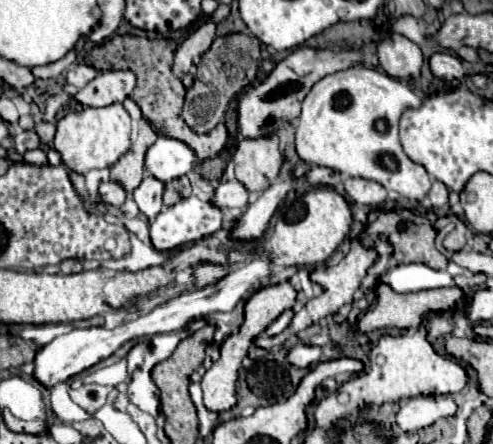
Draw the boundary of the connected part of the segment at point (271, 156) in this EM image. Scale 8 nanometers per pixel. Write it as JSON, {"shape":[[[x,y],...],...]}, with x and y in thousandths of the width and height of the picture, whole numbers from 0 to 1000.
{"shape":[[[562,306],[521,311],[521,315],[489,315],[477,351],[477,396],[501,432],[533,432],[542,419],[566,396],[574,347],[566,338]]]}

